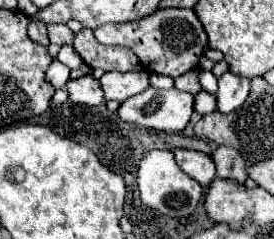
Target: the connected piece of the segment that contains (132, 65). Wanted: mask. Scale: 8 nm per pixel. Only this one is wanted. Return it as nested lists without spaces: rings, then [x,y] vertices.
[[[83,28],[77,32],[75,42],[73,42],[75,52],[83,58],[83,62],[91,68],[101,68],[101,70],[117,70],[117,72],[133,72],[141,70],[141,62],[135,56],[133,50],[123,48],[123,46],[101,46],[91,28]]]

